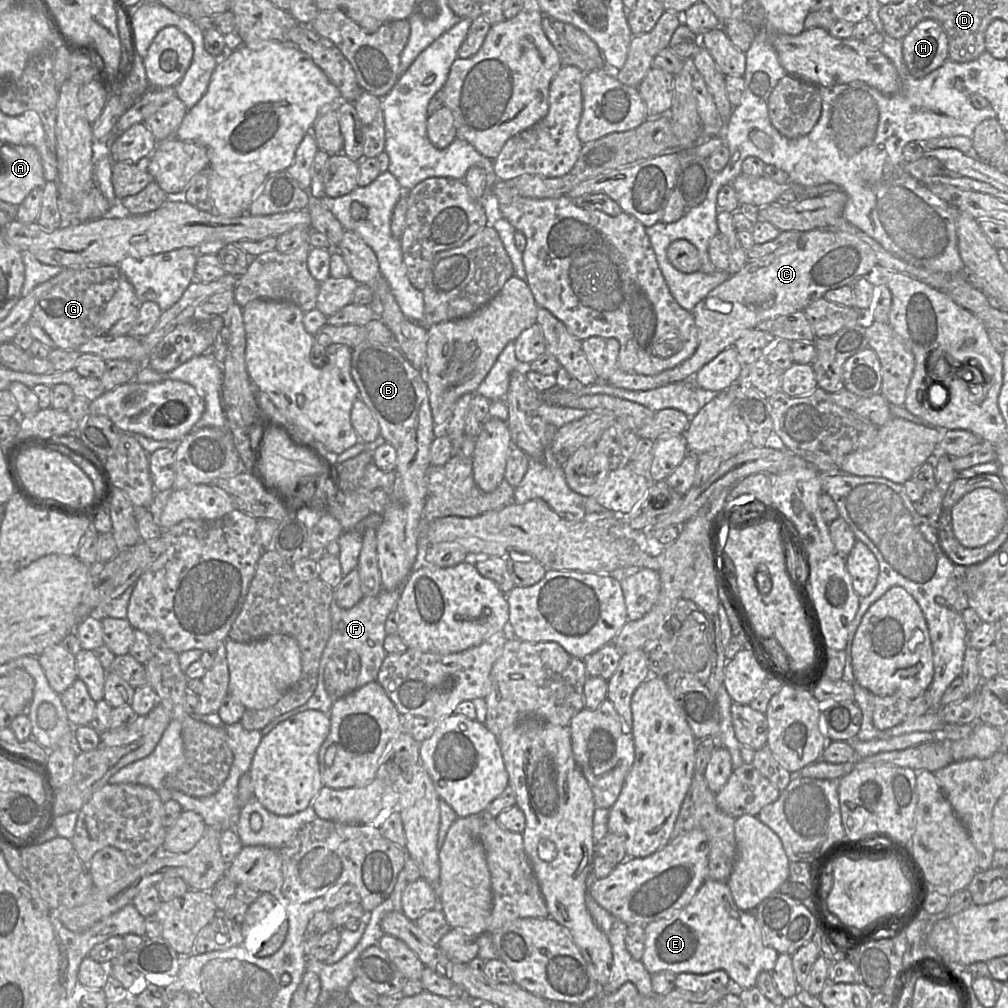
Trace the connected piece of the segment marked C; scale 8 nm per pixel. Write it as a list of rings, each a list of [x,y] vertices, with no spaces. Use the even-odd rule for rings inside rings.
[[[816,228],[805,231],[792,242],[778,248],[774,252],[759,259],[748,261],[736,274],[730,276],[722,284],[711,290],[699,301],[692,314],[699,331],[699,343],[694,354],[676,367],[656,375],[640,375],[629,370],[627,373],[617,370],[617,358],[620,343],[614,338],[606,339],[607,361],[610,366],[609,385],[633,391],[647,391],[668,384],[692,380],[694,375],[718,354],[734,343],[748,330],[757,328],[758,324],[779,316],[803,311],[810,303],[823,298],[829,291],[845,285],[852,285],[857,279],[866,276],[876,267],[877,260],[871,247],[857,234],[834,229]]]

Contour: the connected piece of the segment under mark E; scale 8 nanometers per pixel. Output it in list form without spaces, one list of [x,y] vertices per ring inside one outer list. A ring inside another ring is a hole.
[[[706,880],[689,905],[670,918],[647,924],[644,926],[644,933],[645,946],[641,962],[651,975],[661,971],[670,971],[677,975],[708,974],[716,970],[724,970],[731,980],[743,989],[748,989],[755,987],[760,972],[771,972],[774,969],[779,956],[774,948],[766,944],[756,918],[738,908],[726,882]]]

